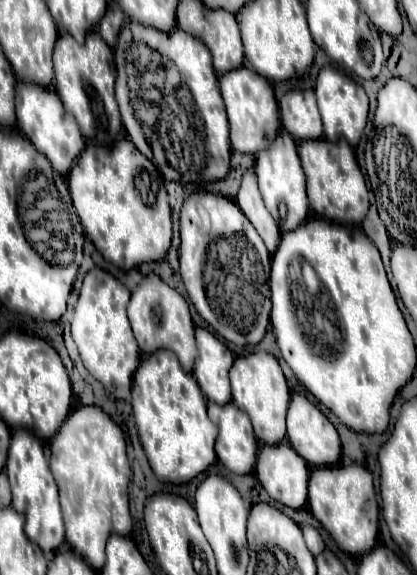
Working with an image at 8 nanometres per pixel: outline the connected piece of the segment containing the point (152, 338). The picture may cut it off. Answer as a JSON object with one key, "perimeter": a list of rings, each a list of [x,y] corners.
{"perimeter":[[[148,274],[140,286],[132,292],[130,304],[128,304],[128,320],[132,326],[132,332],[138,340],[138,346],[142,354],[154,354],[156,350],[172,350],[184,372],[192,372],[194,360],[196,360],[196,342],[194,342],[194,324],[190,318],[190,310],[186,300],[170,288],[166,282],[162,282],[156,274]]]}

